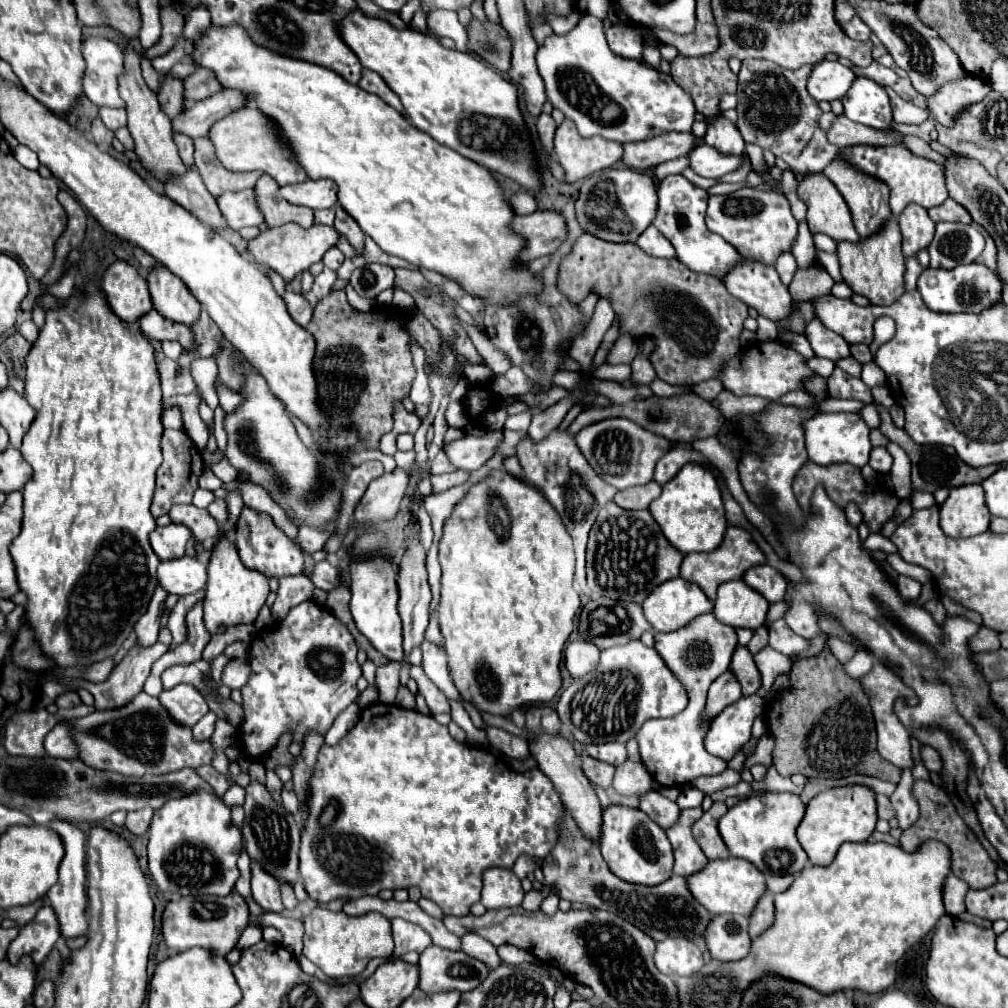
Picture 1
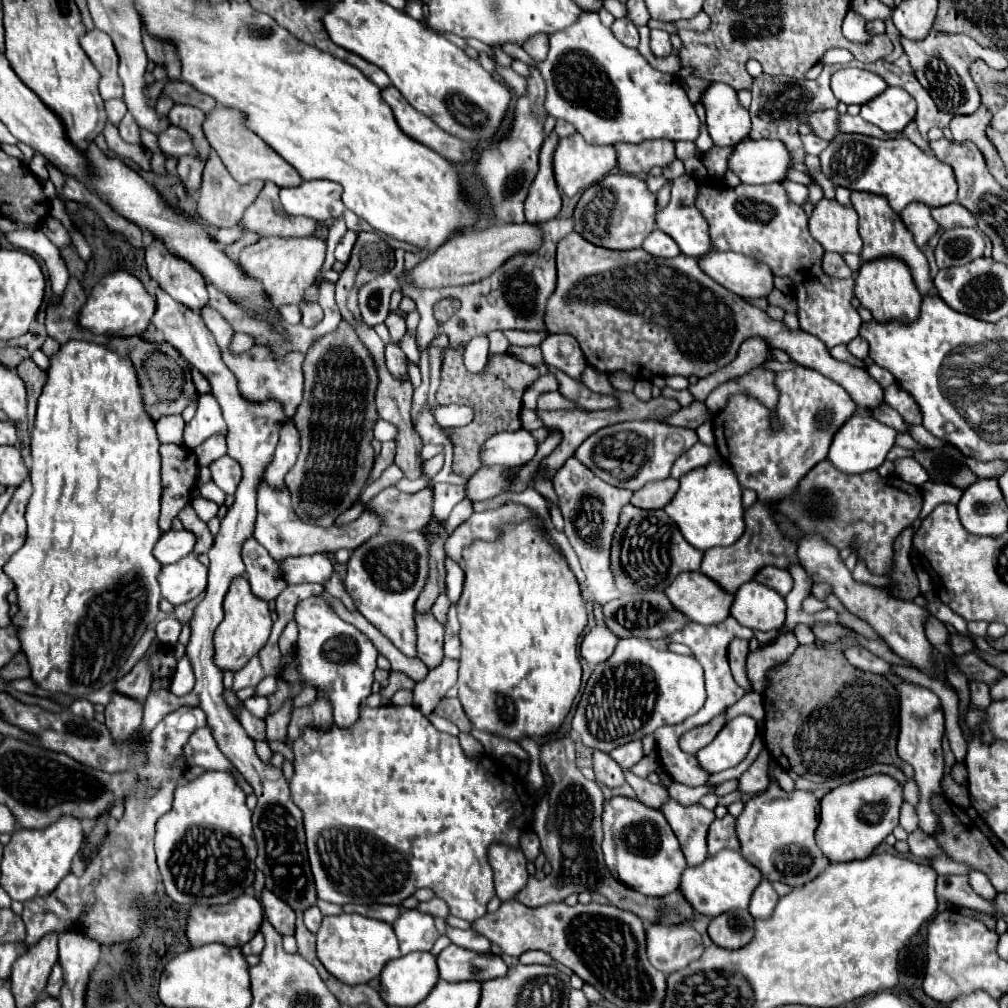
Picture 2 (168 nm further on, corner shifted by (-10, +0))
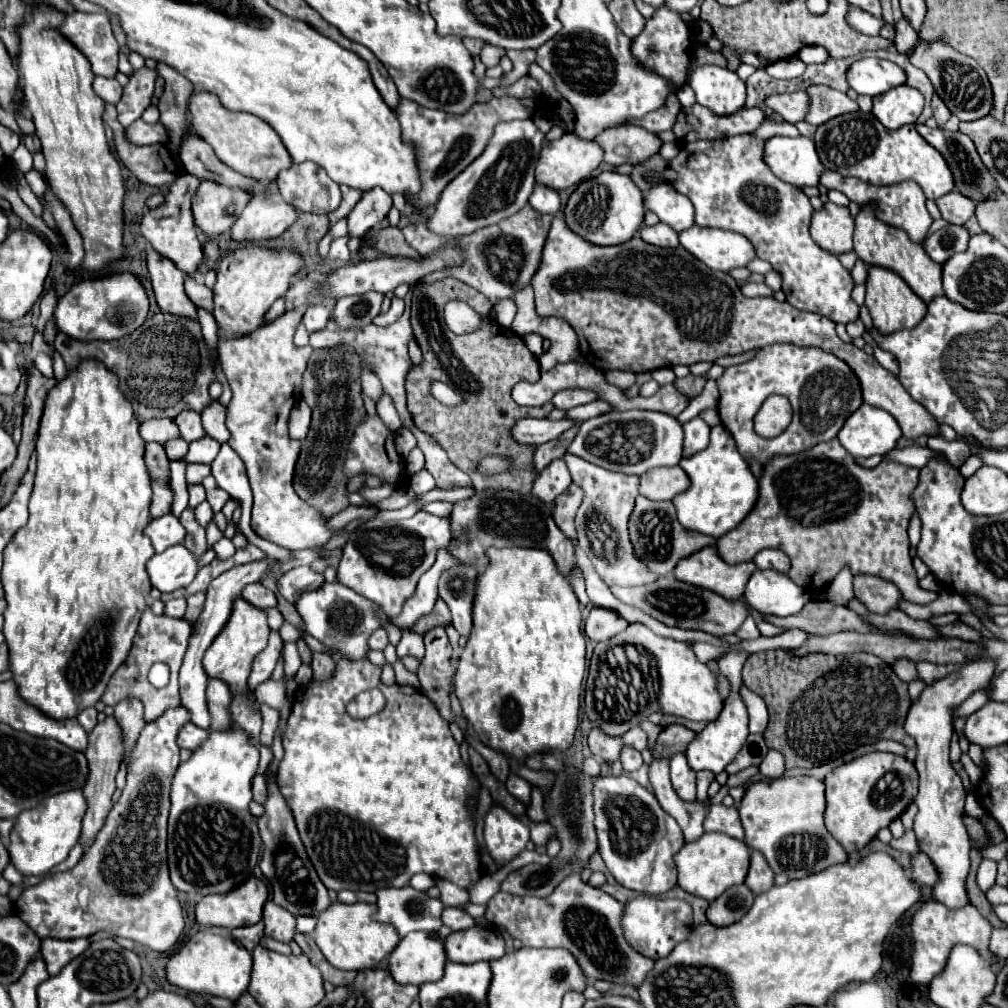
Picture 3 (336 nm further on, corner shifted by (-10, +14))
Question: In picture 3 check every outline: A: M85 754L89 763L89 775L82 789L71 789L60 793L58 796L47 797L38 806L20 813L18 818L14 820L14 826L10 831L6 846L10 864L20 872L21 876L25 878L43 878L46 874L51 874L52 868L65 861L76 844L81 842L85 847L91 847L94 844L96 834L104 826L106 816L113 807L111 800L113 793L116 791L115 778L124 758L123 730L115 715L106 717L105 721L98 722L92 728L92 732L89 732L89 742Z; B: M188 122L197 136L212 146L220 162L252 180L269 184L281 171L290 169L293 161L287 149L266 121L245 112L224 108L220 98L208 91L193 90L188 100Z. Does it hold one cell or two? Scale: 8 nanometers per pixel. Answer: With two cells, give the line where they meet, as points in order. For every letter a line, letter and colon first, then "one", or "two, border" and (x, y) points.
A: two, border (82, 789), (86, 809), (81, 820), (79, 841)
B: one

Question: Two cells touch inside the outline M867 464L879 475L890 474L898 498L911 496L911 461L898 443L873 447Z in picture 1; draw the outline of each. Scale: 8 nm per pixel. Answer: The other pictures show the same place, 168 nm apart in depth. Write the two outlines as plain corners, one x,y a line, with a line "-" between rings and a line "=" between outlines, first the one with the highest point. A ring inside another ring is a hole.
888,440
886,450
889,451
893,458
893,465
890,471
892,484
895,487
895,494
898,498
905,498
911,496
911,461
908,458
906,451
893,441
=
876,446
873,447
867,464
879,475
889,474
893,465
893,458
886,450
886,446

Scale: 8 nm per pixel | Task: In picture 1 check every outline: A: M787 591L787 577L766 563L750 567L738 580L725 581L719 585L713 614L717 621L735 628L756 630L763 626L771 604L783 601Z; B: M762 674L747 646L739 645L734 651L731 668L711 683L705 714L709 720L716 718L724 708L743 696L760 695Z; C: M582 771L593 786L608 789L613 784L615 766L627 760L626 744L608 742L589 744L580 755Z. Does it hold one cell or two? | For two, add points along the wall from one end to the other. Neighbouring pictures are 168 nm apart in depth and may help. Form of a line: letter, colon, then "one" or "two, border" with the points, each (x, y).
A: two, border (741, 579), (756, 591), (770, 604)
B: two, border (731, 668), (738, 682), (743, 695)
C: two, border (583, 753), (599, 760), (614, 766)

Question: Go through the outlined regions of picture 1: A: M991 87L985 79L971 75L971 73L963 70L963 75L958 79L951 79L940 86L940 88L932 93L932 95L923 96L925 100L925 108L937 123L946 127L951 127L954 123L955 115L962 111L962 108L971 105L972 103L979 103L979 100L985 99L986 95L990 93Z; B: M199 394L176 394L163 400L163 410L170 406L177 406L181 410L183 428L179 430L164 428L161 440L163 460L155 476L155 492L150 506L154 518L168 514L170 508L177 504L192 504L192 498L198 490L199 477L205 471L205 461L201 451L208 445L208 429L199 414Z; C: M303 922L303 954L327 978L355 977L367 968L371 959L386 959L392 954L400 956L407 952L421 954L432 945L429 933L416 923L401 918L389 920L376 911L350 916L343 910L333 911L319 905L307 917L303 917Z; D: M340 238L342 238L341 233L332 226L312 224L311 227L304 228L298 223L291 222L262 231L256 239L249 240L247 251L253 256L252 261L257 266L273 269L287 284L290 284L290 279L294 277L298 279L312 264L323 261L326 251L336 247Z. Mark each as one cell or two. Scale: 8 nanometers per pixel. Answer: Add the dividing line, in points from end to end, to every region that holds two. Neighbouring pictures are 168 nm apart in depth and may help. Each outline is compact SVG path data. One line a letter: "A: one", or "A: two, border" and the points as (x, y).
A: one
B: two, border (184, 426), (193, 443), (201, 450)
C: two, border (391, 920), (390, 934), (394, 946), (393, 953)
D: one

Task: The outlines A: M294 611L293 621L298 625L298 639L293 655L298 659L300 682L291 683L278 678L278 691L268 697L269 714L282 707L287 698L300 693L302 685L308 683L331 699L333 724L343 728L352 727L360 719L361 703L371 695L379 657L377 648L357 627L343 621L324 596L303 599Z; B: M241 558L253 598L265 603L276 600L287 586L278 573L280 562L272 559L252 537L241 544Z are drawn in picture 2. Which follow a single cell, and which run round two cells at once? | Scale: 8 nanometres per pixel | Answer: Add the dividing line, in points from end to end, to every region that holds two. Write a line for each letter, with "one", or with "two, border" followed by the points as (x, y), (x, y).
A: one
B: one

